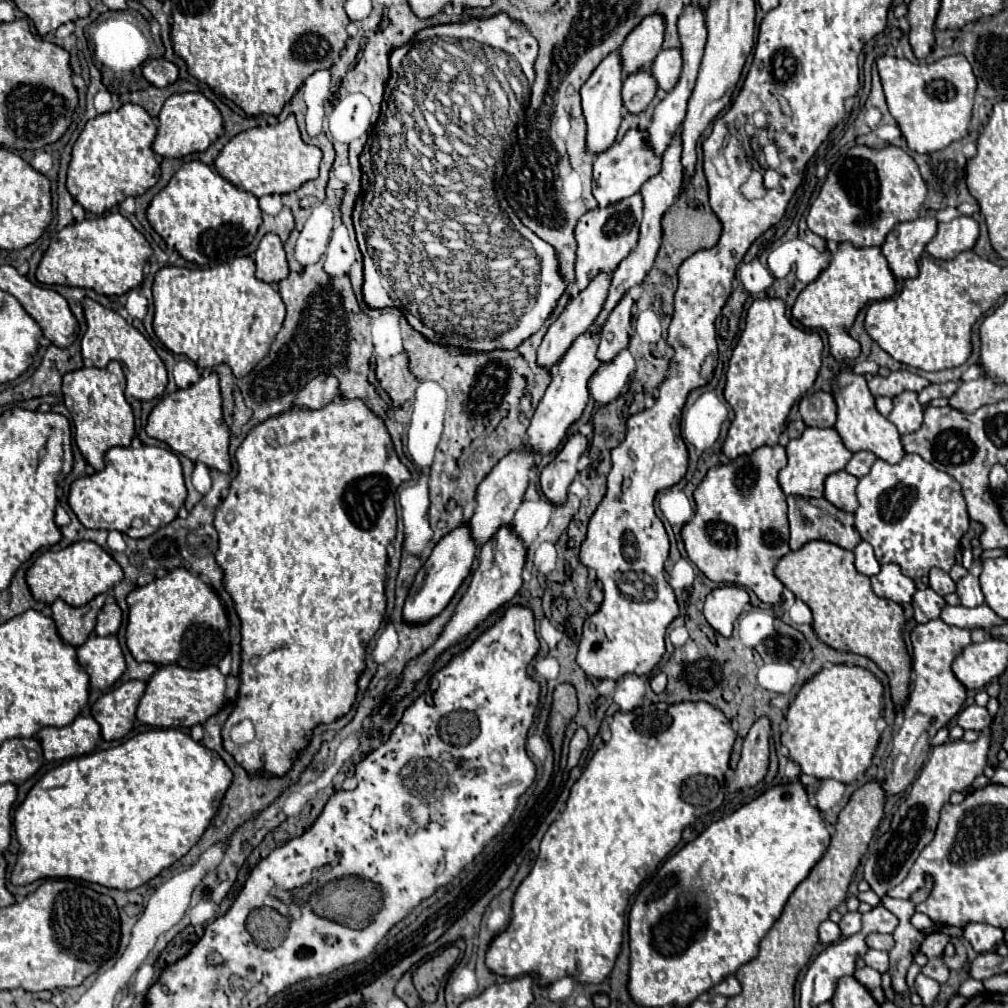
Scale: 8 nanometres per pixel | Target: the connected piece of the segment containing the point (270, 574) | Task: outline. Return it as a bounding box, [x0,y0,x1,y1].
[214,397,410,777]

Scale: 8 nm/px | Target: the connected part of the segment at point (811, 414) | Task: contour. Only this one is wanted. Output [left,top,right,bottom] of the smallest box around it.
[800,391,836,427]

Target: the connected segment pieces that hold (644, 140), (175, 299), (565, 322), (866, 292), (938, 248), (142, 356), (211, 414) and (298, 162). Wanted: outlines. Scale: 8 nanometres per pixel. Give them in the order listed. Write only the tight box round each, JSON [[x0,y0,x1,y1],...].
[[592,127,662,207],[152,257,286,379],[538,273,610,367],[792,243,896,361],[926,217,978,259],[82,297,166,401],[146,373,232,473],[214,115,322,197]]

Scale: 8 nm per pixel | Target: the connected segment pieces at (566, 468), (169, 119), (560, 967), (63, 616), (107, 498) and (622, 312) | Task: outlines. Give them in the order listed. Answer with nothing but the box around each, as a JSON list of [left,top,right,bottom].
[[540,433,588,505],[152,93,222,159],[486,701,736,985],[52,599,100,647],[68,445,186,539],[598,293,634,361]]

